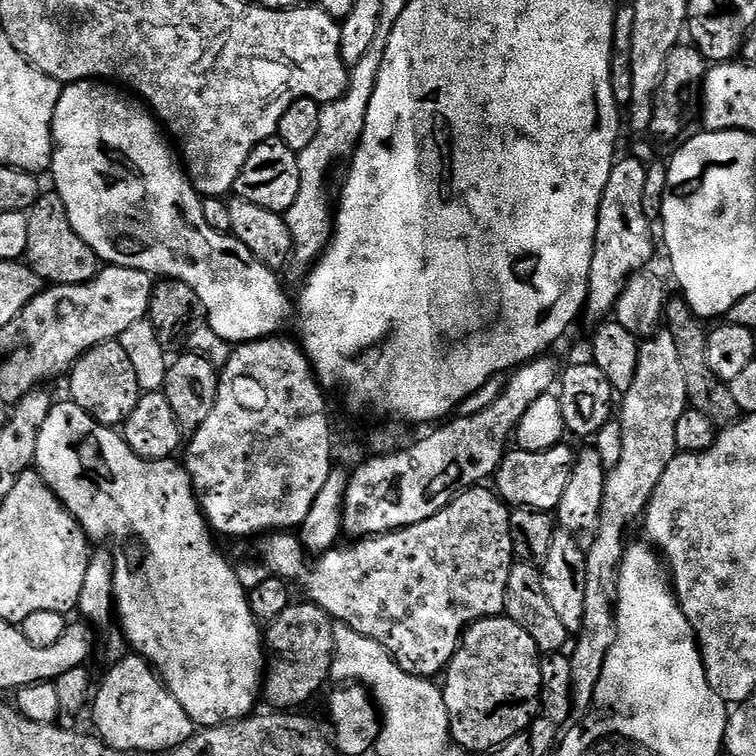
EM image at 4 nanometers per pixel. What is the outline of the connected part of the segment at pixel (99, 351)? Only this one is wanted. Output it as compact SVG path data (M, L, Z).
M115 340L94 346L80 357L72 365L67 380L67 395L70 399L82 406L82 410L86 410L86 414L90 414L99 424L105 424L108 428L123 425L124 420L130 418L134 406L138 406L142 395L138 378L134 374L134 365L126 355L126 350L122 350L122 346Z

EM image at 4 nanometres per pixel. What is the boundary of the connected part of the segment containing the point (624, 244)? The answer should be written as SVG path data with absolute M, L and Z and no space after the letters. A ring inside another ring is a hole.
M620 158L613 163L598 214L596 245L588 279L587 315L604 316L607 312L609 315L615 309L626 282L636 272L649 267L654 224L646 218L646 210L642 210L642 189L645 186L645 161Z

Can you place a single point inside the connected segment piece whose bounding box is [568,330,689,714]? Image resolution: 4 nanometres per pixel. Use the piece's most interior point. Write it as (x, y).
(651, 409)

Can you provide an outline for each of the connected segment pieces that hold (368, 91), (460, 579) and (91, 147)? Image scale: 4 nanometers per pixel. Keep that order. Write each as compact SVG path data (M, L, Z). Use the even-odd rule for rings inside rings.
M382 22L374 34L374 43L370 45L370 50L358 63L351 65L348 89L342 94L342 98L321 107L318 114L318 131L306 145L306 150L302 150L296 157L300 179L298 198L294 198L294 206L290 206L290 210L286 210L282 215L292 239L292 253L286 265L286 272L297 282L305 279L312 265L324 255L325 249L331 243L334 212L331 207L328 209L328 196L324 193L324 175L335 160L340 160L343 156L351 157L356 145L360 143L370 98L374 94L374 86L382 70L386 46L390 46L390 28L387 23Z
M477 486L453 496L452 500L441 512L434 514L430 518L426 518L422 522L418 522L414 526L400 528L396 532L388 532L384 536L370 536L357 539L355 542L349 543L352 544L349 548L333 546L317 559L320 560L317 564L308 565L307 562L304 561L304 559L306 559L304 546L300 543L299 535L296 534L269 535L267 539L265 539L268 541L260 548L261 558L259 557L259 559L262 561L263 567L267 569L273 577L285 582L292 582L292 579L300 580L301 586L304 587L305 594L308 595L305 597L307 597L311 603L317 604L327 616L332 617L335 623L350 626L350 630L358 630L358 634L362 634L366 638L374 638L374 642L382 645L394 658L394 662L398 662L398 666L402 666L402 670L406 670L415 676L436 678L447 669L448 663L454 658L456 648L460 645L460 637L463 636L464 630L469 624L475 624L478 620L485 620L488 616L498 616L504 612L506 586L508 585L510 570L514 563L514 553L512 551L512 543L510 542L509 511L509 505L505 504L491 487Z
M80 80L77 84L67 85L61 91L58 106L54 110L50 177L52 176L53 182L56 183L53 184L54 191L62 198L62 202L66 206L66 214L70 218L70 226L74 226L78 238L82 238L82 242L86 242L86 246L90 246L94 250L94 254L100 257L105 265L142 270L153 278L186 282L186 286L190 286L190 290L194 290L194 294L198 294L203 315L208 315L207 327L212 328L214 334L218 334L218 338L228 341L229 345L239 346L248 344L252 340L275 337L279 333L276 331L283 326L284 319L288 316L288 296L284 293L279 278L276 277L279 275L273 269L254 259L250 250L246 250L246 246L242 246L242 242L238 242L235 236L218 230L210 230L210 226L206 226L206 218L202 218L204 200L196 191L196 187L192 185L191 180L188 179L188 173L184 171L173 145L166 139L155 115L143 103L137 102L135 99L127 100L123 96L123 94L125 95L123 91L120 91L121 93L111 92L108 88L111 87L107 83L96 80Z

